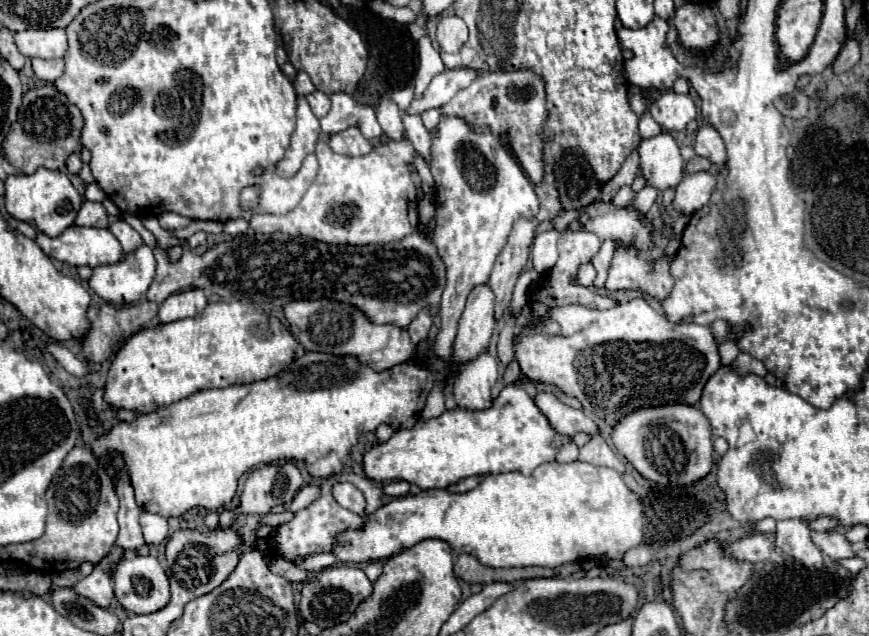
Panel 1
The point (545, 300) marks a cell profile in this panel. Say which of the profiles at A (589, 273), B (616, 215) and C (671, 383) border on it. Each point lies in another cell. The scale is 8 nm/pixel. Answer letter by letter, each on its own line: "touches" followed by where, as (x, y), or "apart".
A: touches (577, 273)
B: touches (595, 234)
C: touches (571, 304)

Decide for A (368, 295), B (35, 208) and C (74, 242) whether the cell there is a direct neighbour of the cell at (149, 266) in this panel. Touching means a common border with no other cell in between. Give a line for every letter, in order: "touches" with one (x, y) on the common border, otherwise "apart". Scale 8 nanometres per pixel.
A: touches (154, 273)
B: apart
C: touches (110, 264)

